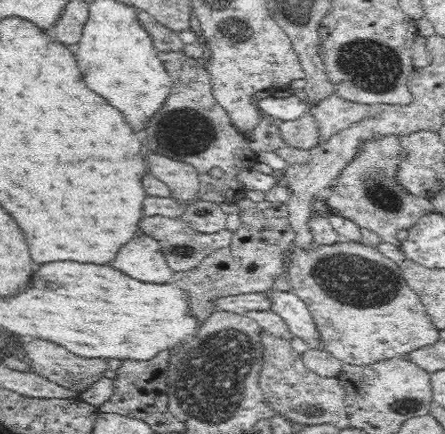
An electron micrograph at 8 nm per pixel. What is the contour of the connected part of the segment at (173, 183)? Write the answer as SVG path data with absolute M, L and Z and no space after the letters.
M148 153L146 165L150 174L168 185L172 198L184 199L187 203L198 199L199 171L192 165L158 153Z

